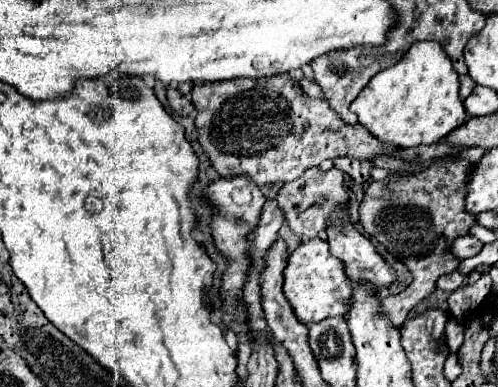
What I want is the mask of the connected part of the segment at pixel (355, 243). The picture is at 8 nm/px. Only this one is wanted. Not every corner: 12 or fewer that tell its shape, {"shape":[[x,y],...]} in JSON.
{"shape":[[349,203],[327,217],[333,257],[353,281],[385,291],[395,271],[361,235]]}

